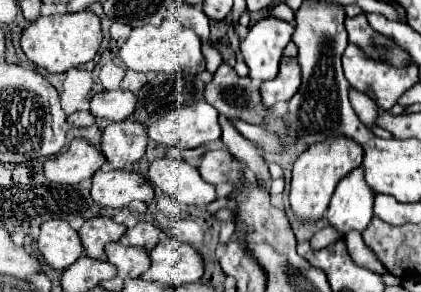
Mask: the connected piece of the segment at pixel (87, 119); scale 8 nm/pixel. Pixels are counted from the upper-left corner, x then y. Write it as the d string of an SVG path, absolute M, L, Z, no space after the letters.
M74 112L68 116L68 124L70 126L92 126L94 116L90 112Z

